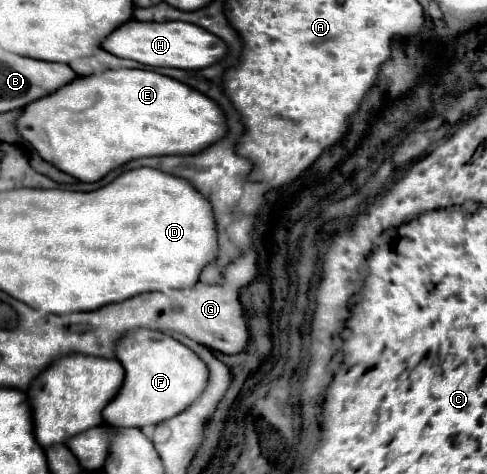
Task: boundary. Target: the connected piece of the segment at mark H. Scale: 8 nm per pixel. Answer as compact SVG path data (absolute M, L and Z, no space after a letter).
M130 19L118 29L114 29L102 41L102 47L116 57L132 59L148 67L176 67L176 69L204 69L204 67L214 65L226 55L226 45L224 41L220 41L220 37L186 21L146 23L146 21Z

